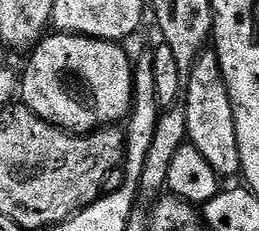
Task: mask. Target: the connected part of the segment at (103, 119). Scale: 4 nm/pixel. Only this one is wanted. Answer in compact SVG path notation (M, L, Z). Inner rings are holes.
M51 32L51 37L43 36L41 40L33 46L34 54L30 57L30 62L26 65L26 74L21 74L20 77L20 97L21 100L32 110L37 117L43 117L45 121L52 125L58 126L59 129L64 129L72 133L83 134L93 133L95 129L113 126L118 123L118 120L125 118L129 114L134 103L134 67L132 57L122 50L121 44L112 41L98 41L94 37L82 37L79 33L59 33Z

